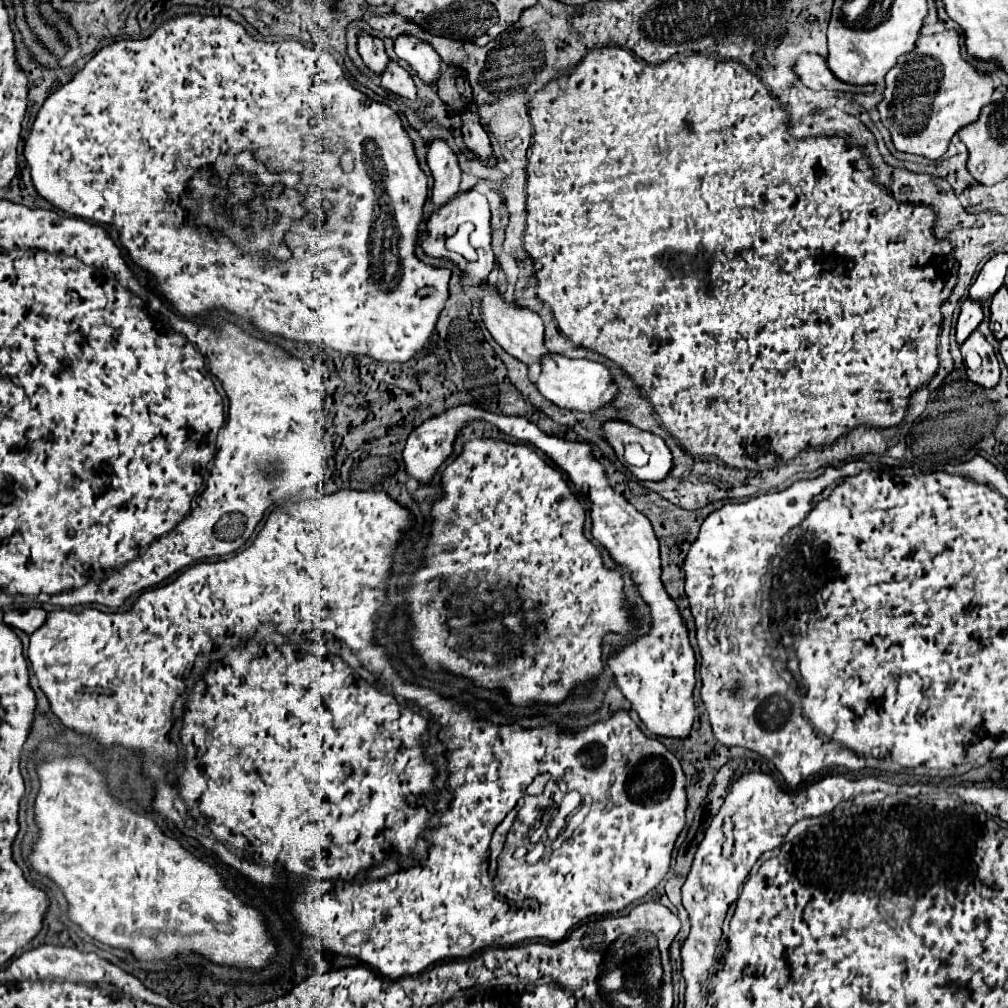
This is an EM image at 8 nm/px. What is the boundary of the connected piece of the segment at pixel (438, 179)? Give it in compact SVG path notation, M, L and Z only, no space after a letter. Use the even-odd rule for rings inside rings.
M433 139L427 149L427 163L433 175L433 203L441 207L449 199L453 199L459 191L461 169L457 163L457 155L449 147L445 139Z

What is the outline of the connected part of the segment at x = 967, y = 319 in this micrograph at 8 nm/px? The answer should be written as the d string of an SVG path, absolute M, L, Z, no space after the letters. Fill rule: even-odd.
M965 299L963 305L961 305L961 313L959 313L959 319L957 319L957 341L963 343L969 333L973 329L977 329L977 325L981 323L983 319L983 311L981 311L981 305L977 301L971 301L971 299Z

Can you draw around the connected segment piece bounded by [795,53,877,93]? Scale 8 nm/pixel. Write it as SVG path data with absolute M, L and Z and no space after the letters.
M815 53L801 55L795 63L795 73L803 81L803 85L807 85L813 91L821 91L821 89L833 89L833 91L843 91L843 93L875 93L877 91L875 85L855 87L855 85L847 85L839 81L831 73L831 69L827 69L827 61Z

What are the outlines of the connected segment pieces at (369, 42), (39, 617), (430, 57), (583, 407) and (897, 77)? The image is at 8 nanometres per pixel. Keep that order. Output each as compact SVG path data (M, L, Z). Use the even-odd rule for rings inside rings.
M359 33L359 55L363 57L365 65L375 73L383 73L383 69L389 61L383 41L369 33Z
M31 607L31 609L13 609L9 613L5 613L5 623L9 627L17 627L17 629L23 629L25 633L33 633L37 631L47 619L47 611L41 609L41 607Z
M399 35L399 39L395 39L395 53L399 59L407 61L425 83L437 81L441 73L441 57L427 41L413 35Z
M547 353L539 365L541 365L541 373L535 381L535 387L543 397L547 397L551 403L559 407L589 413L609 403L617 393L617 385L613 383L609 369L601 363L589 359L569 359L559 353Z
M951 29L935 35L921 35L915 51L899 57L897 65L885 75L883 101L877 109L899 151L937 161L947 151L951 137L961 127L973 123L981 107L991 103L993 91L995 83L991 75L979 73L961 57L959 33Z

